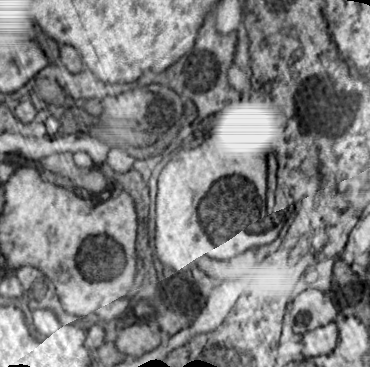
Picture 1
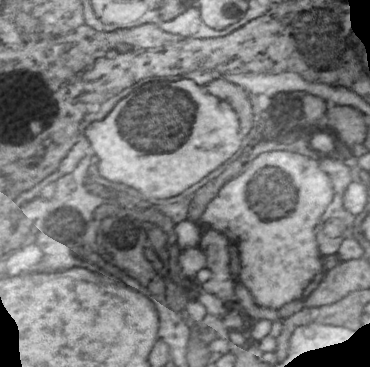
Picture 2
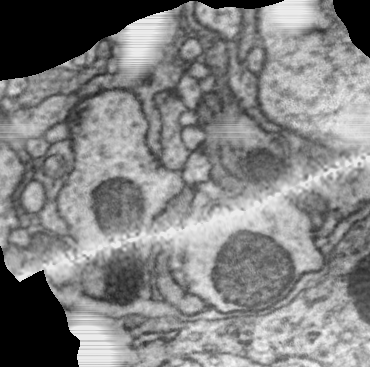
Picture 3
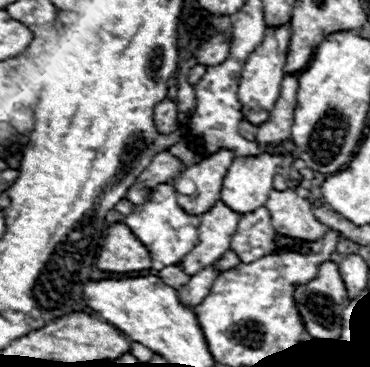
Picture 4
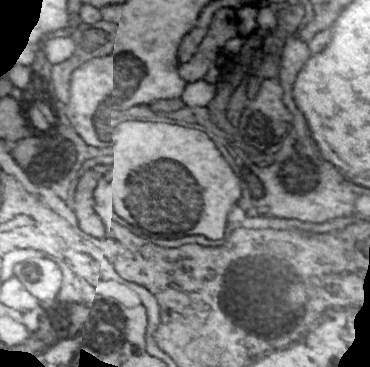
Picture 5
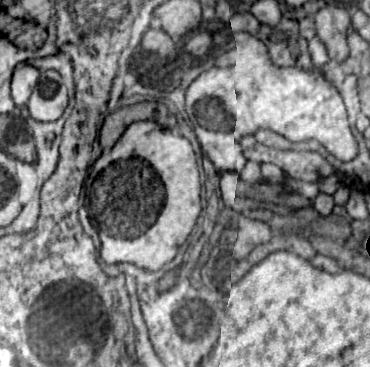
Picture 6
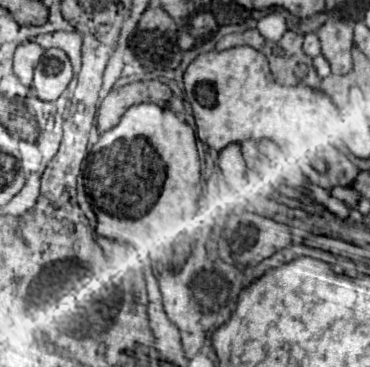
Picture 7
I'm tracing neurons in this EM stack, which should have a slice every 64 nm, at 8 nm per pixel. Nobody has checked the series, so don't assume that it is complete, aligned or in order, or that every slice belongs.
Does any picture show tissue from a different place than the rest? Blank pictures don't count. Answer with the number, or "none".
4

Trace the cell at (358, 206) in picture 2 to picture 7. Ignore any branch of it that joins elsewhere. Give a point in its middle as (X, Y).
(273, 26)

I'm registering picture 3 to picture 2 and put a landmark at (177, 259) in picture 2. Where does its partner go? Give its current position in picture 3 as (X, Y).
(208, 138)

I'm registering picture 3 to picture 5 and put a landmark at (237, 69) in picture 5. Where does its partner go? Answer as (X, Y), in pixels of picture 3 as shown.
(209, 131)

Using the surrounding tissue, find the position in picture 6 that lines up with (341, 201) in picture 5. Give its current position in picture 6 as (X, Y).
(183, 366)

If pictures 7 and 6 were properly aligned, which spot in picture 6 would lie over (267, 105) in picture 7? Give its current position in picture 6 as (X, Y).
(262, 92)

